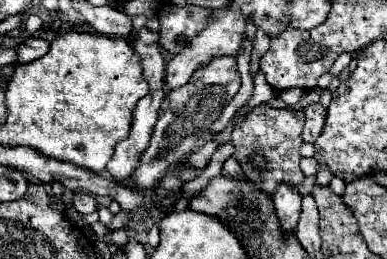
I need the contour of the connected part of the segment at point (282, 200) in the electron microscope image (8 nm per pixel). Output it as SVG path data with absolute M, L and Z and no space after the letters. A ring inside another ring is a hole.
M279 184L277 192L273 196L275 214L279 216L279 226L283 228L283 234L291 234L297 228L297 220L301 214L301 196L295 186Z

